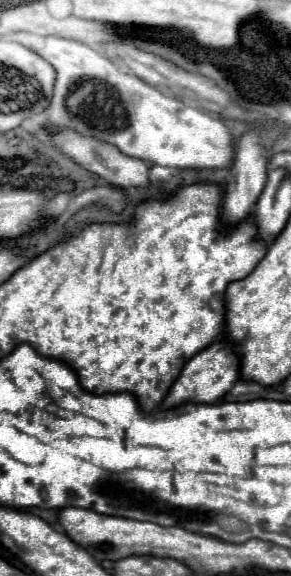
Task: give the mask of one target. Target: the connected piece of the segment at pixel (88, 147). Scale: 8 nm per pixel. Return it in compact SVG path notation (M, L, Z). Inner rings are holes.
M60 131L56 135L48 135L48 141L52 141L62 153L72 157L78 165L104 177L108 183L112 183L116 187L146 187L148 185L148 165L140 159L132 159L132 157L122 155L114 145L96 141L94 137L82 137L74 131Z

